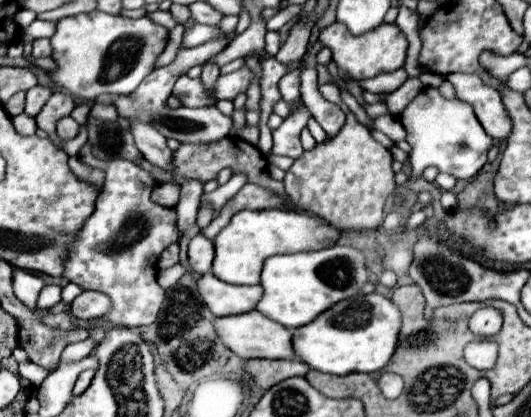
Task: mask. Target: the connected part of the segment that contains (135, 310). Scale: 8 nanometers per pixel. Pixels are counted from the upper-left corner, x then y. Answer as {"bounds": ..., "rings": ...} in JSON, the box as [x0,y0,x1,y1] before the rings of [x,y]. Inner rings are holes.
{"bounds":[62,156,178,328],"rings":[[[90,156],[90,166],[104,170],[106,180],[96,198],[94,212],[88,216],[82,230],[74,236],[76,240],[64,254],[62,278],[82,288],[108,294],[114,306],[102,318],[112,326],[140,328],[152,324],[166,298],[164,288],[156,282],[156,264],[160,254],[178,240],[178,214],[174,208],[164,208],[150,200],[158,182],[138,164],[128,160],[96,160]]]}

